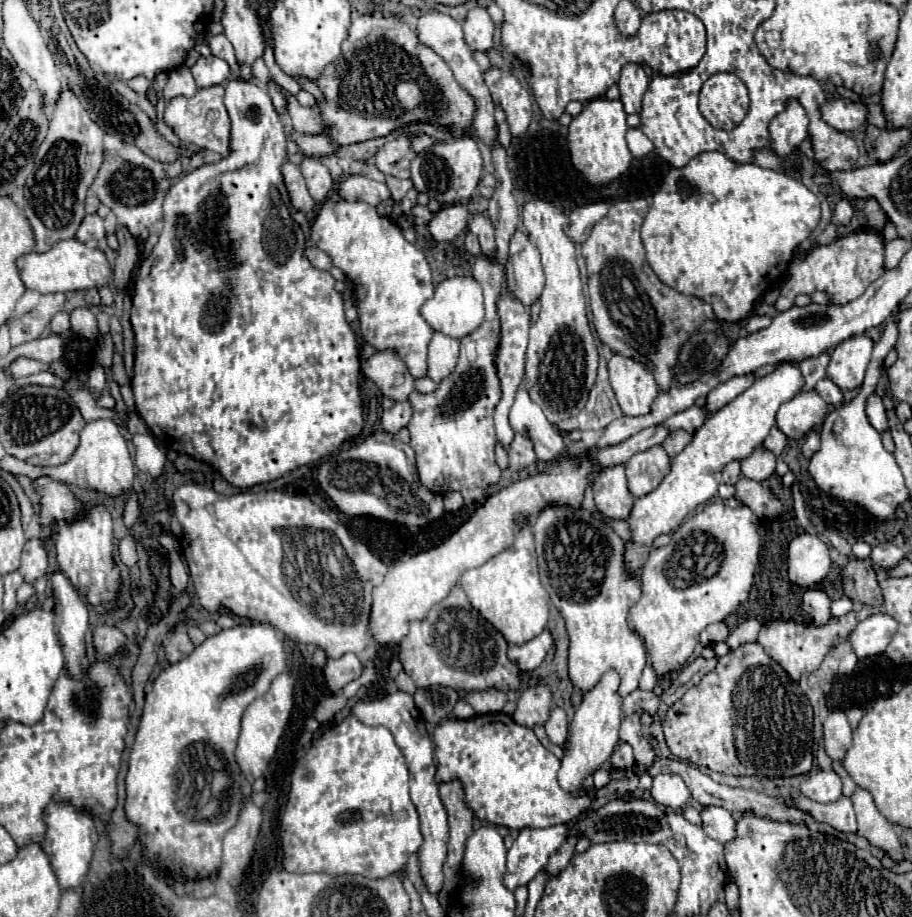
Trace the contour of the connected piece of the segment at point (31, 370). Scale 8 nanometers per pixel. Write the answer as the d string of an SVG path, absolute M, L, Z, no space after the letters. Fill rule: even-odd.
M19 358L9 366L9 376L13 378L23 378L29 374L37 374L41 370L51 370L49 364L41 364L37 360L29 360L29 358Z

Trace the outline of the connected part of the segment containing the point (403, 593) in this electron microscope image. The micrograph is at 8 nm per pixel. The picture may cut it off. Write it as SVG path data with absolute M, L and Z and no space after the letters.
M589 454L581 456L581 464L577 464L577 458L567 456L565 460L553 462L541 474L527 476L515 484L509 484L507 488L501 488L497 494L489 496L483 506L477 508L477 512L441 546L399 560L385 574L385 580L373 590L373 606L369 616L371 638L381 646L401 642L401 638L409 630L409 622L425 618L431 606L441 602L451 592L463 570L485 564L489 558L493 558L513 542L515 530L519 530L519 524L515 522L519 514L531 520L539 510L543 510L543 506L547 506L547 502L581 506L589 474L595 470L587 456Z

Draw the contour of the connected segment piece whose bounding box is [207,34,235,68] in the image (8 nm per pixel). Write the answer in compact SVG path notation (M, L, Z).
M219 34L219 36L207 36L207 44L209 44L209 48L211 48L211 52L215 56L223 58L231 68L235 66L235 56L231 54L231 42L223 34Z

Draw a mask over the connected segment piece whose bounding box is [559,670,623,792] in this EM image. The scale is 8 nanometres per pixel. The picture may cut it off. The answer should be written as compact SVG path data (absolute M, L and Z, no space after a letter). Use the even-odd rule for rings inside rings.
M607 670L599 682L595 684L595 688L583 692L583 700L575 710L573 722L569 726L569 746L567 752L561 760L561 770L559 770L559 784L565 790L579 790L581 782L587 774L593 774L597 768L601 768L613 748L619 742L619 726L623 720L623 696L619 694L619 684L621 684L621 676L615 670Z

